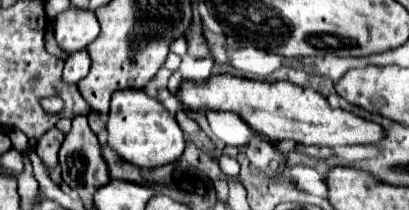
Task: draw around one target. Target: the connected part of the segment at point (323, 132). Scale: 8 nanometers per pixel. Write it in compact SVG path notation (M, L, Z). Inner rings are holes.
M211 76L205 82L193 82L193 80L185 80L181 84L181 90L177 94L177 98L189 106L191 110L229 110L239 114L255 132L271 138L271 140L295 140L297 144L305 144L305 146L353 146L353 144L375 144L383 138L383 128L377 126L375 122L363 120L343 108L331 108L329 102L315 90L311 88L301 88L295 86L291 82L255 82L255 80L245 80L245 78L237 78L237 76Z

